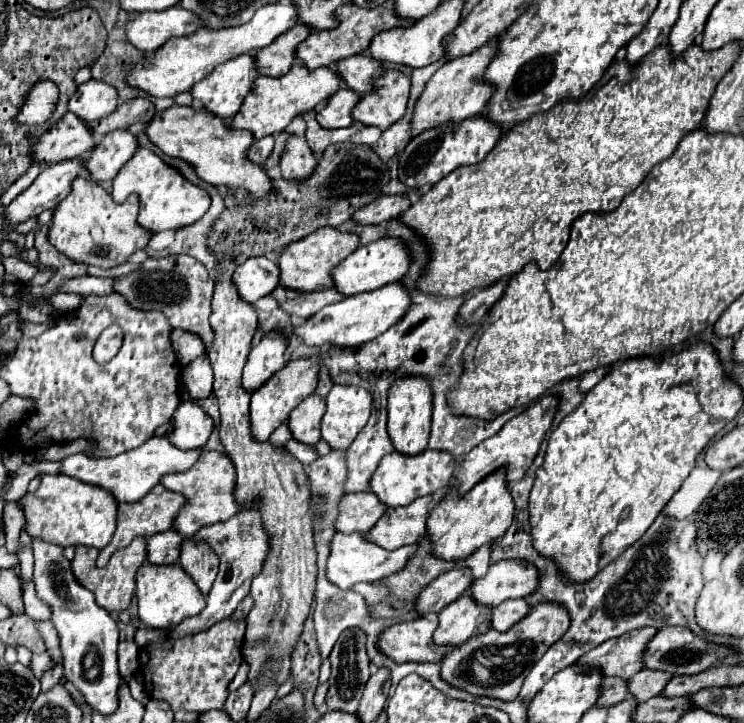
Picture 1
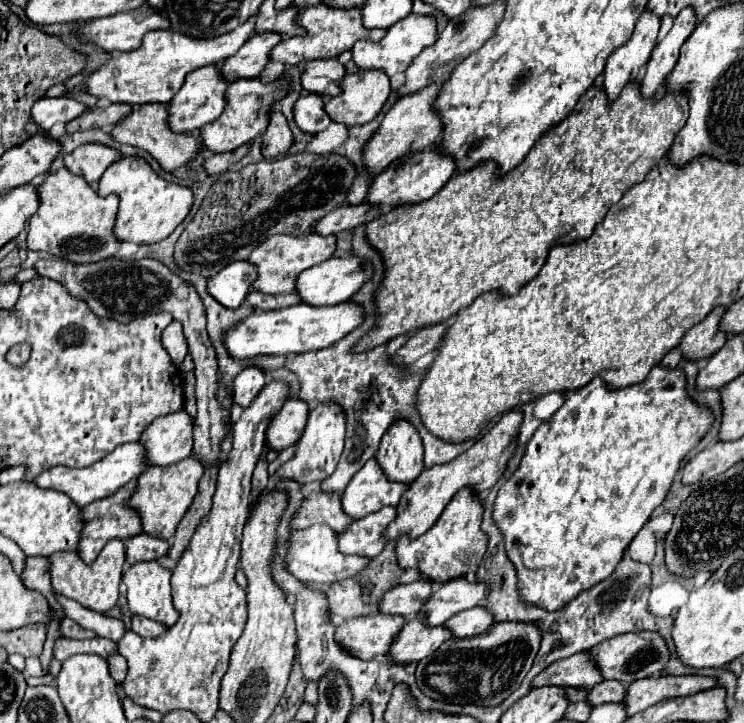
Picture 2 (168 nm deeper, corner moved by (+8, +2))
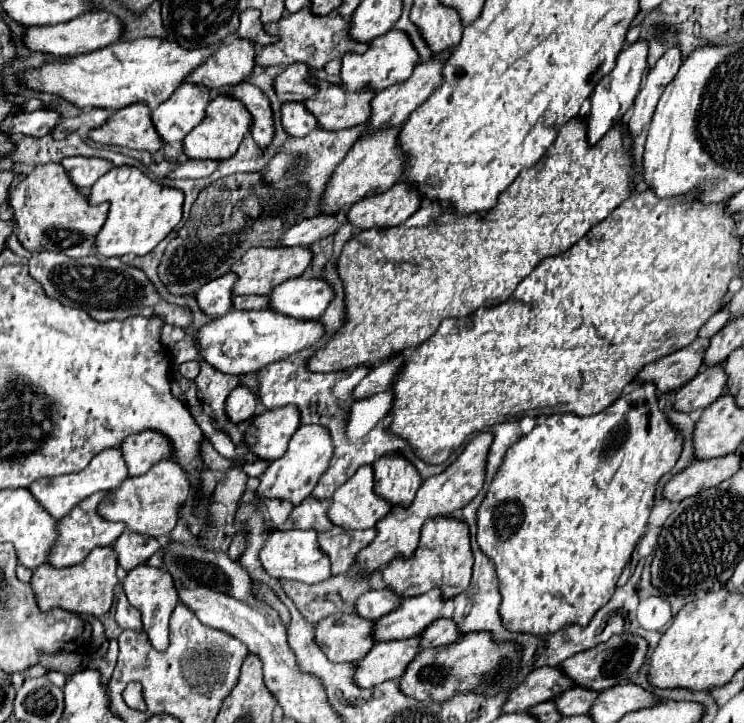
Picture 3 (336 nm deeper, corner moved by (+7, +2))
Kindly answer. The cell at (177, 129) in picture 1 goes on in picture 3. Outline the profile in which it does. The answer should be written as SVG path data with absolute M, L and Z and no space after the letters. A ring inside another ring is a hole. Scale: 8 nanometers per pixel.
M129 104L129 108L113 112L103 126L89 130L87 136L97 144L127 146L149 152L157 152L163 146L163 140L151 124L151 110L147 104Z

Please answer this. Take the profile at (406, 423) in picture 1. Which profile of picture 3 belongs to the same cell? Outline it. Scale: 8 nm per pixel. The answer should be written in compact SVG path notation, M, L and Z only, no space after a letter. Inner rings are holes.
M401 456L381 458L373 464L375 494L391 506L409 506L421 486L421 476L411 462Z

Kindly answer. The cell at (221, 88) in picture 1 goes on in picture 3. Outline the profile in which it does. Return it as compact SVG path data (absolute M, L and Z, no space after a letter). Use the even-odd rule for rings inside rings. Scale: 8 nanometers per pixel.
M183 82L169 100L151 112L153 126L161 140L167 144L181 142L185 134L203 120L209 102L211 92L207 88Z

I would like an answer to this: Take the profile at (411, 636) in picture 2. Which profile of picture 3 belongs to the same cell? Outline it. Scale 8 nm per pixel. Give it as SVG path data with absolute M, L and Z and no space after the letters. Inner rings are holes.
M419 638L375 642L373 648L355 664L353 682L359 688L373 688L385 680L399 678L405 666L421 652Z

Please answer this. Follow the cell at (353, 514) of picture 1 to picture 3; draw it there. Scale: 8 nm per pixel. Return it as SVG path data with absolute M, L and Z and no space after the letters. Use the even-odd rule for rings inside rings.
M313 496L305 498L299 506L295 506L289 514L289 518L279 526L283 530L299 528L299 530L315 530L315 532L327 532L333 528L333 524L327 518L327 508L331 500L317 500Z

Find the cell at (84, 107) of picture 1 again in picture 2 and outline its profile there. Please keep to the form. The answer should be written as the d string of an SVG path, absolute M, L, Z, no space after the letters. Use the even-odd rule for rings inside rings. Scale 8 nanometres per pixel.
M72 96L42 98L34 104L32 118L40 128L44 128L48 132L56 122L68 124L70 120L82 116L86 110L88 108L84 108L84 104L80 104L78 100L72 100Z

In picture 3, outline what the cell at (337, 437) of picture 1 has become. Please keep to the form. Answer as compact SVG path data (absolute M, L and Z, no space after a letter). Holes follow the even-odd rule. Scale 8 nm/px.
M299 426L297 432L289 440L287 452L281 458L269 462L269 466L259 476L257 494L265 500L285 500L285 502L291 502L293 506L297 506L301 500L311 496L315 484L319 482L321 474L329 466L331 456L333 456L333 442L331 442L327 428Z

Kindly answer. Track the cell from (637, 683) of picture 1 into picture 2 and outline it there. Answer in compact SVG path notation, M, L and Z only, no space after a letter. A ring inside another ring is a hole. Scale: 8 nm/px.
M604 680L600 684L596 684L590 694L588 700L594 706L600 706L604 702L622 702L624 700L624 692L628 690L628 684L620 682L620 680Z

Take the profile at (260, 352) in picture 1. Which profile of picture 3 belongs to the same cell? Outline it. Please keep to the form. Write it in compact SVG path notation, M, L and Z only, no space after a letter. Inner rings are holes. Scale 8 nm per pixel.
M237 386L225 402L225 412L233 424L251 420L255 414L255 408L257 408L257 396L245 386Z

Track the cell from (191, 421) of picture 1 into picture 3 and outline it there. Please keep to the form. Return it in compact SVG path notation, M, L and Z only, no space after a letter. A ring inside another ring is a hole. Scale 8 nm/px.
M145 430L139 434L127 436L121 444L121 452L127 464L129 476L141 476L155 462L171 458L171 442L155 430Z

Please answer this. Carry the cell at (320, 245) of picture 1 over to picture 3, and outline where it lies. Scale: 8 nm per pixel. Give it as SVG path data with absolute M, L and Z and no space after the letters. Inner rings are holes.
M299 246L297 248L251 248L231 268L231 272L239 276L237 284L233 284L233 294L265 296L281 282L303 276L309 264L311 264L311 252L307 248L299 248Z

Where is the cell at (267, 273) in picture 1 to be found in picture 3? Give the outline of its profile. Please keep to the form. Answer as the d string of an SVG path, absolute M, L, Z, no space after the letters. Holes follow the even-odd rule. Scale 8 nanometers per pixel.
M229 272L221 278L211 280L203 288L199 288L195 292L195 300L197 300L199 308L211 318L227 314L231 310L231 300L233 300L231 288L235 282L237 282L237 276L233 272Z

